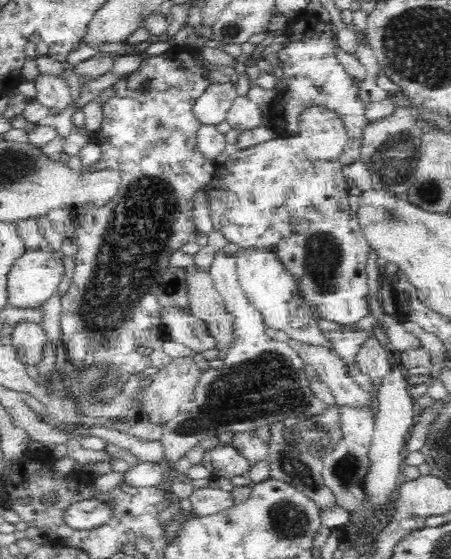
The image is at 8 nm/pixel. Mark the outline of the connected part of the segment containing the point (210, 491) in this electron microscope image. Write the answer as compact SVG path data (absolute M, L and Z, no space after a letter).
M208 487L188 492L188 498L192 502L192 511L197 517L206 517L222 513L228 508L233 508L234 503L231 493L221 488Z

